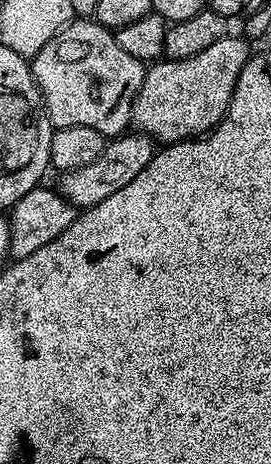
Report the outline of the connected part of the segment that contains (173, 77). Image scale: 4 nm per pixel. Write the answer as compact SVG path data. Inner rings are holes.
M227 34L201 54L183 60L163 58L146 68L146 77L134 99L133 127L163 145L205 137L226 116L240 70L250 61L252 49L234 34Z

